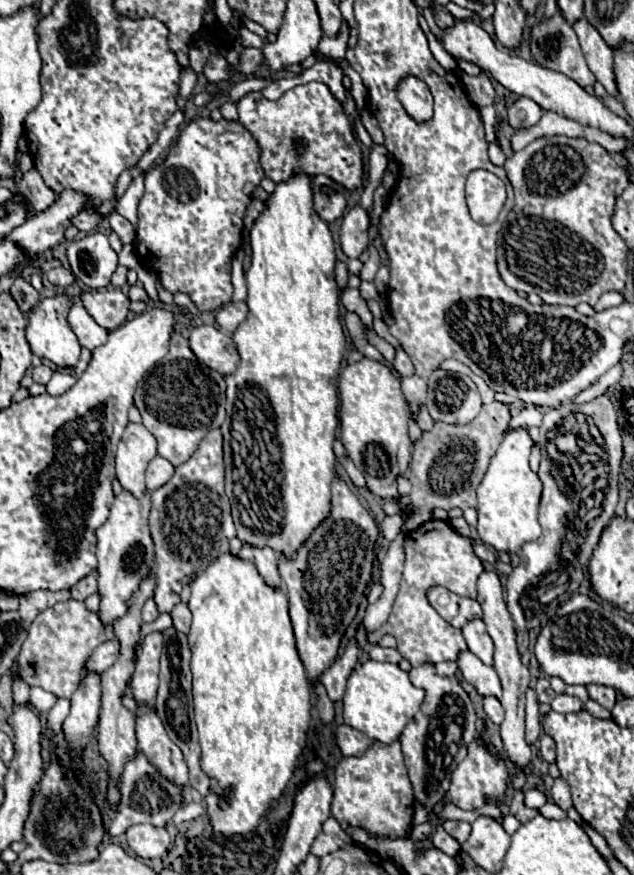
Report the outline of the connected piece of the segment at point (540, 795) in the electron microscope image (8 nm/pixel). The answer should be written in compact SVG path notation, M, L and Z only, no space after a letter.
M537 789L529 790L524 795L524 803L530 808L540 808L547 803L545 793Z

